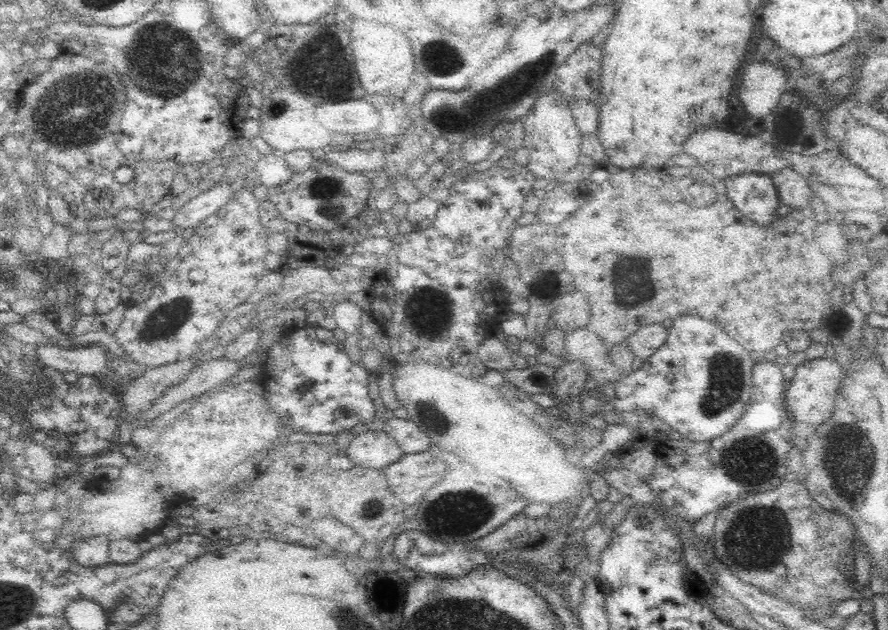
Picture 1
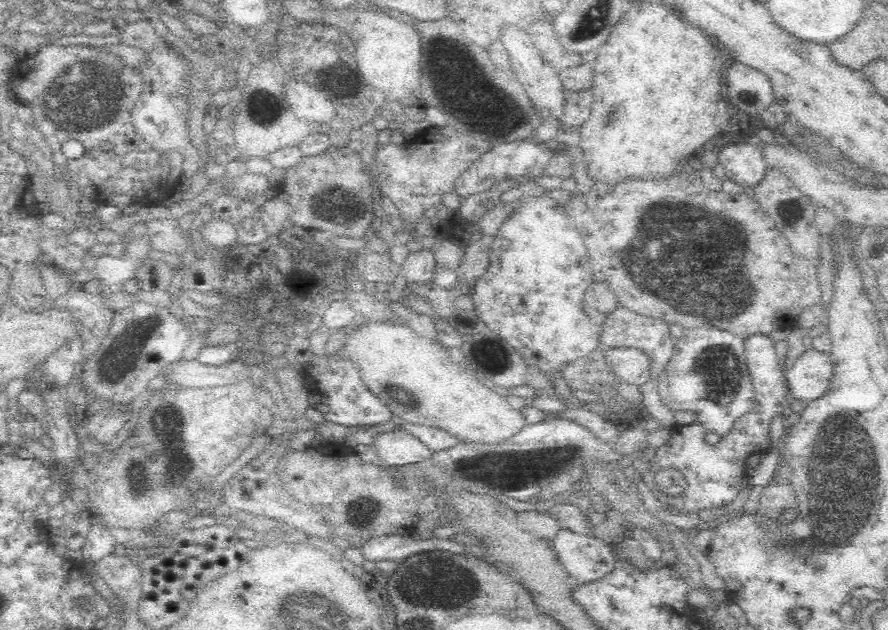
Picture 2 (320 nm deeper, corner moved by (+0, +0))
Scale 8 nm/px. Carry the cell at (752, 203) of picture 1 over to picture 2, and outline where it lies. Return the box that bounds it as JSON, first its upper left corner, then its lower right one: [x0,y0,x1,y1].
[714,143,768,194]

